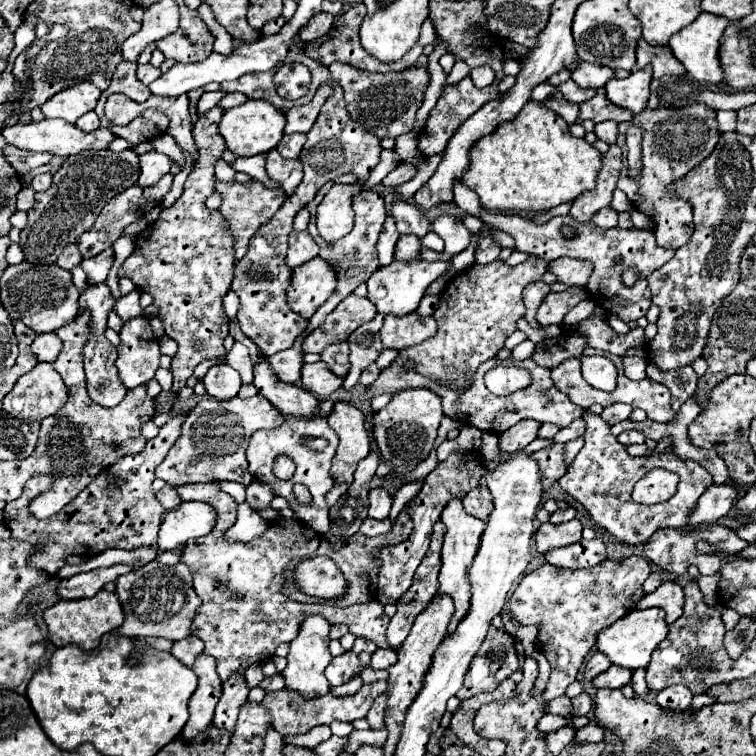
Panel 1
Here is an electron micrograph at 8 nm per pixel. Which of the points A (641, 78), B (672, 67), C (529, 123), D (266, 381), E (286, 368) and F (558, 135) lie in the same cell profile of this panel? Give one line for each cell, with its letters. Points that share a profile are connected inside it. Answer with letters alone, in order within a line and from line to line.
A
B
C F
D
E

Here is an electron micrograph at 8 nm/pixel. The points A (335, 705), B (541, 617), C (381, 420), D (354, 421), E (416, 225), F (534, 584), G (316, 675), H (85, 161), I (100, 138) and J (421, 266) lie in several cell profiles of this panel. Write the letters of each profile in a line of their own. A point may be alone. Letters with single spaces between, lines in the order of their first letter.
A
B F
C
D
E
G
H
I
J

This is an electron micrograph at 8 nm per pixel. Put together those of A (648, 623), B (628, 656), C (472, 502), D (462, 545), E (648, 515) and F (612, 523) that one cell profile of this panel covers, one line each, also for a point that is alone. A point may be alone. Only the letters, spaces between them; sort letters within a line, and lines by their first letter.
A B
C
D
E F

